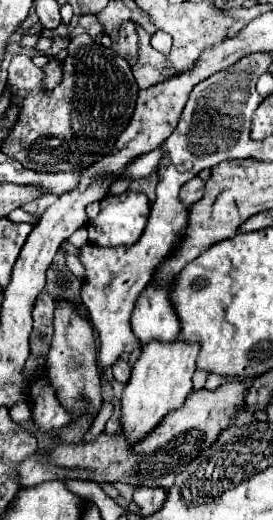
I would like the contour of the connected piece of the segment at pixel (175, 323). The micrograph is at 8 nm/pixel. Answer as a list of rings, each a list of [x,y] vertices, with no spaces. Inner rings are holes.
[[[150,280],[148,286],[140,292],[136,306],[134,306],[134,312],[132,312],[132,330],[142,344],[148,344],[150,340],[172,342],[180,334],[180,320],[174,312],[174,306],[170,304],[172,284],[174,284],[174,280],[170,280],[170,284],[152,284],[152,280]]]

